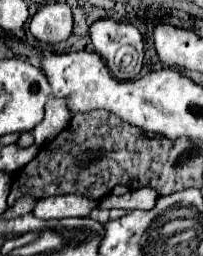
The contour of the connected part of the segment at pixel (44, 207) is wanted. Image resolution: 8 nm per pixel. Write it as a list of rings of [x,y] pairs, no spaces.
[[[57,195],[49,199],[39,199],[35,203],[33,215],[39,219],[63,219],[63,217],[83,217],[89,215],[95,201],[81,195]]]

